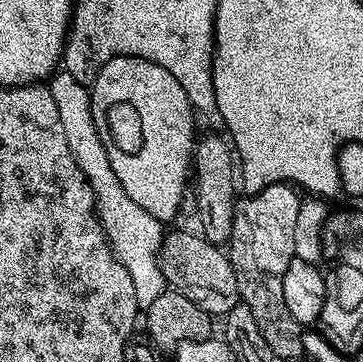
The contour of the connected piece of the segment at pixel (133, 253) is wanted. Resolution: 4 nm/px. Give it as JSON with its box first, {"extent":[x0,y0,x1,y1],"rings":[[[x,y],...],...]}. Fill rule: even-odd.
{"extent":[47,72,166,311],"rings":[[[63,72],[52,75],[47,83],[49,92],[54,96],[54,105],[58,108],[58,116],[62,119],[62,129],[66,135],[66,144],[78,164],[82,168],[82,176],[90,184],[96,201],[96,217],[100,219],[100,227],[108,237],[112,254],[126,268],[130,280],[134,282],[136,305],[141,311],[148,310],[158,296],[166,288],[162,268],[160,267],[160,244],[164,239],[165,227],[146,208],[134,204],[130,196],[126,196],[126,188],[118,184],[118,176],[114,176],[114,168],[110,168],[110,156],[106,156],[106,148],[102,144],[102,136],[98,136],[98,128],[92,115],[92,95],[89,87],[84,86],[74,76]]]}

